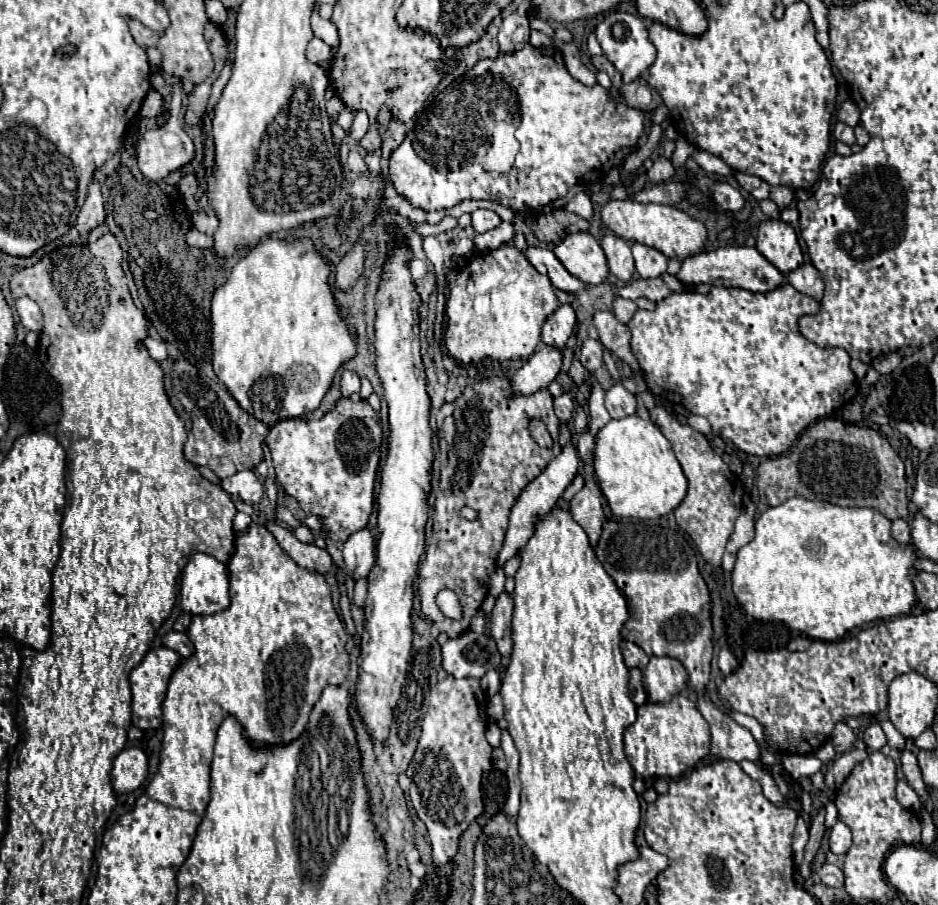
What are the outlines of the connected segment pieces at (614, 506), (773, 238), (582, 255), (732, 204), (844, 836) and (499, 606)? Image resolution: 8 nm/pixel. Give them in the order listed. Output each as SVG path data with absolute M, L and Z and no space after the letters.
M637 414L609 420L595 438L595 480L615 516L659 518L675 510L687 494L687 478L661 430Z
M765 220L757 230L757 250L783 274L799 268L803 254L795 230L783 220Z
M589 232L569 234L553 252L561 264L585 284L601 284L609 274L607 258L599 242Z
M717 182L713 188L713 200L717 204L717 208L721 210L731 210L731 212L737 212L743 208L745 200L741 196L741 192L737 188L733 188L729 182Z
M837 820L837 824L833 826L831 830L831 836L829 836L829 846L831 846L831 852L833 854L845 854L851 846L851 830L845 822Z
M501 592L495 600L495 608L491 610L491 636L497 642L497 648L503 656L503 666L507 666L511 656L511 616L513 616L513 598L507 592Z

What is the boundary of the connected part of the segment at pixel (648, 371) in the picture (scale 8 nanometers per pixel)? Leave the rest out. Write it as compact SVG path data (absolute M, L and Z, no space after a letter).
M783 284L771 292L759 294L759 292L749 292L743 288L725 288L725 286L713 286L709 294L699 294L699 292L671 292L665 300L659 300L655 304L655 310L637 310L637 314L633 316L633 320L627 324L629 332L631 332L631 352L637 358L643 378L647 382L647 388L657 396L657 398L673 398L677 396L681 400L681 404L691 410L693 414L699 414L703 418L707 418L711 422L713 434L721 436L727 442L733 442L737 448L741 448L747 454L753 456L779 456L785 450L789 450L789 446L797 440L797 436L813 422L831 416L837 408L841 408L845 404L845 396L853 396L857 394L857 378L853 374L853 370L849 368L849 354L843 348L819 348L813 342L809 342L807 338L803 338L797 330L797 320L803 314L817 314L821 308L821 304L817 300L813 300L807 294L797 292L793 286Z

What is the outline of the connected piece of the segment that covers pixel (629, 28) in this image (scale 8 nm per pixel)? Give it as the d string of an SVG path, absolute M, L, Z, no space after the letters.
M611 12L607 14L595 28L597 42L603 48L603 54L611 60L611 64L623 74L625 82L633 82L637 76L641 76L655 60L655 48L647 38L647 26L639 16L627 14L627 12Z

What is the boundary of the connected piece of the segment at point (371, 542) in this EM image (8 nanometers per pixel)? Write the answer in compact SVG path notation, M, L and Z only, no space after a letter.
M367 528L355 532L343 544L343 558L347 572L353 576L355 582L367 578L367 574L375 564L375 538Z

